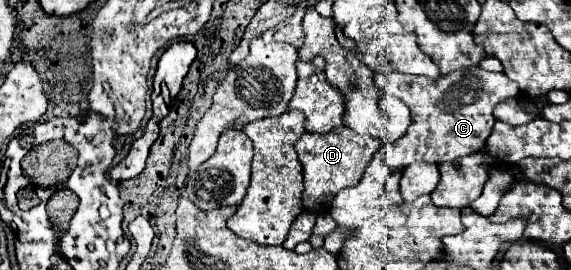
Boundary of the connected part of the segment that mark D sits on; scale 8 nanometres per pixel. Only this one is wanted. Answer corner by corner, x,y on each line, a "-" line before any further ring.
337,127
329,133
303,133
295,149
303,167
303,207
317,215
325,215
331,209
333,197
347,187
353,187
361,181
365,167
371,163
373,155
383,147
381,139
359,135
353,129

